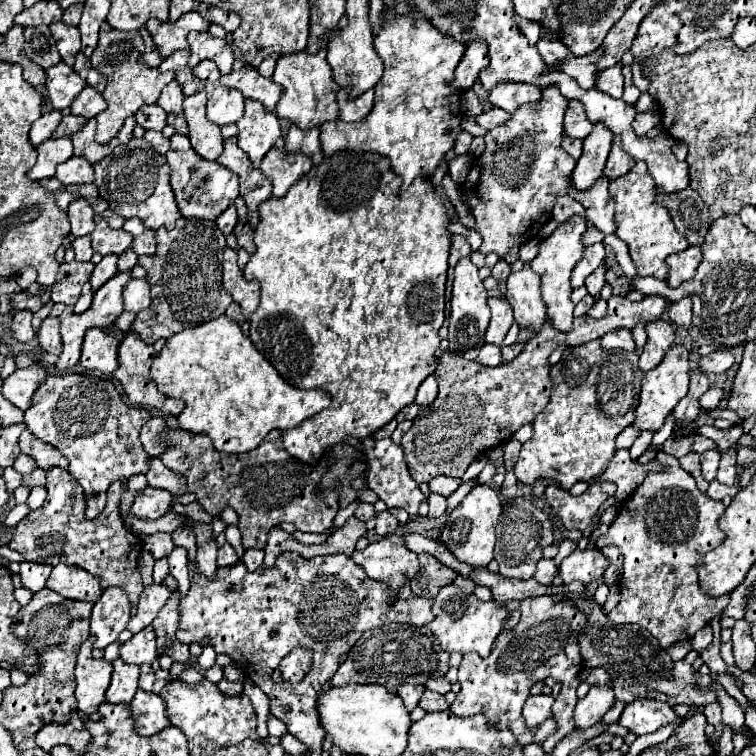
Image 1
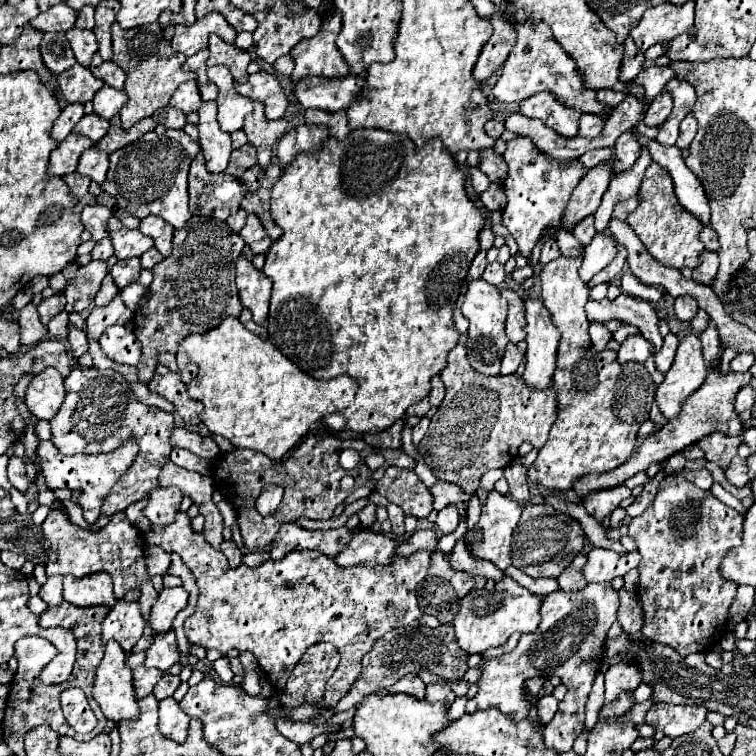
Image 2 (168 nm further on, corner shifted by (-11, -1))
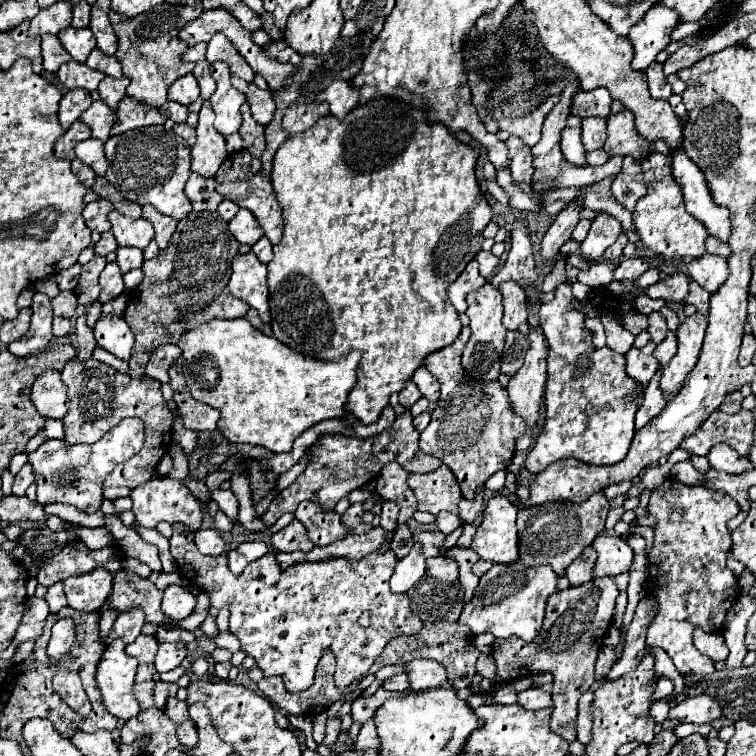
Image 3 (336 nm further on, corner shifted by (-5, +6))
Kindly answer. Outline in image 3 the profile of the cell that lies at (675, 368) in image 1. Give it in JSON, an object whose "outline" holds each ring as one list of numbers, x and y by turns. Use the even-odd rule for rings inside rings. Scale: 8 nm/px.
{"outline":[[701,314,689,316,679,324,677,354,671,358,671,362,665,368,661,368,661,390,665,394,675,396,683,386,685,376,697,364,705,328,707,328,707,318,703,318]]}

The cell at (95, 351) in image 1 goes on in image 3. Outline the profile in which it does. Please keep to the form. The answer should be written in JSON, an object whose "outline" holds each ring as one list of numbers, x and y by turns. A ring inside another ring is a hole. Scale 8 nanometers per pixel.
{"outline":[[101,316,93,328,95,340,101,348,121,360,129,360,135,336,121,316]]}

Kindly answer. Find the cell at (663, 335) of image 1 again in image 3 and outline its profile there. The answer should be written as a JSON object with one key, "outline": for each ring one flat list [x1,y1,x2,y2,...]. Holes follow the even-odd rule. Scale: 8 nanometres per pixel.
{"outline":[[669,330,669,332,667,332,667,336,665,336,665,340,663,340,661,344,657,344,657,348,655,348,653,356,659,360,659,364,661,364,661,366,665,366,665,364,673,358,675,350,677,350,677,340,675,340,675,334]]}

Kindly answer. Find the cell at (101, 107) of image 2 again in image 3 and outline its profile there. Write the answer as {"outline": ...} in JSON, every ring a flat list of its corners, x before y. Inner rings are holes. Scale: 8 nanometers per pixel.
{"outline":[[105,76,97,88,101,100,105,104,109,104,109,108,117,108,117,104,121,102,121,98,125,96,125,88,129,86,129,80,123,78,109,78]]}

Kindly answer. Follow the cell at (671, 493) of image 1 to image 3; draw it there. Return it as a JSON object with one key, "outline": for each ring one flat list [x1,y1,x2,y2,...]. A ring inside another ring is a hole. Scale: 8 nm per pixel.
{"outline":[[667,478,659,488,655,488,651,492,651,500,649,500,645,510,651,518,657,520,655,526,653,526,653,532,655,532,653,548,647,556,649,558,647,594,653,596,659,604,657,616,653,618,653,624,649,626,649,632,647,632,647,646,663,648,681,674,693,674,695,676,693,680,701,680,701,676,711,674,715,670,715,666,713,666,713,660,709,656,701,654,693,646,693,632,697,628,701,628,709,634,721,632,725,614,739,594,737,592,737,578,725,566,725,560,727,560,727,554,729,554,729,548,731,548,727,522,737,516,739,506,725,492,707,490,701,484,685,486,675,478]]}

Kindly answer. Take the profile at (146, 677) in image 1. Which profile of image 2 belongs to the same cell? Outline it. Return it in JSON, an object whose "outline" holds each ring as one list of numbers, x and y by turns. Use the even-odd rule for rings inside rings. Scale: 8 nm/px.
{"outline":[[163,675,161,681,155,685,153,695,157,697,157,701,163,701,163,699,171,697,179,685,181,685,181,679,177,675]]}

